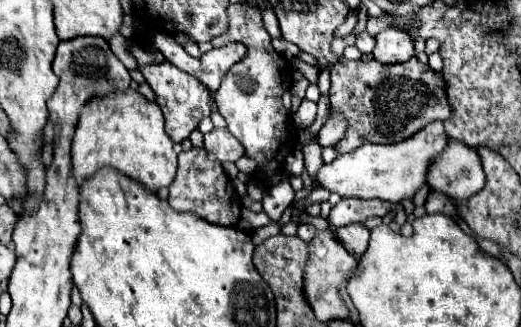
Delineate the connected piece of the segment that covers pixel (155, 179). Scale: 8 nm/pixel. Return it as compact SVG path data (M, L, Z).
M136 90L114 92L86 102L72 140L72 166L78 182L84 182L102 166L112 166L138 180L152 192L170 186L176 174L174 142L164 130L164 116L156 102L148 102Z

